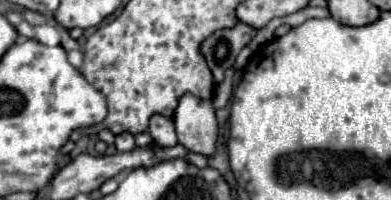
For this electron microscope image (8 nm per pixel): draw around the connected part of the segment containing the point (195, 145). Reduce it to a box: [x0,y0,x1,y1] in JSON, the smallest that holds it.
[174,94,218,158]

